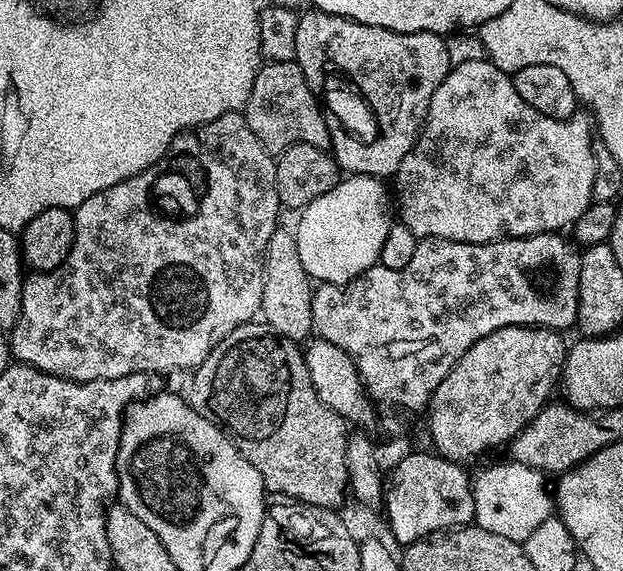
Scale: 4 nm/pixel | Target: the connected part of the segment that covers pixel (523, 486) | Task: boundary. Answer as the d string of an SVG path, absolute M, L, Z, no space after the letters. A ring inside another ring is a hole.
M507 462L508 464L492 464L481 470L472 480L472 497L474 498L475 525L482 530L490 530L494 534L502 534L502 538L510 538L523 542L529 538L542 522L546 522L554 512L554 496L547 484L545 473L539 468L531 468L525 464Z

